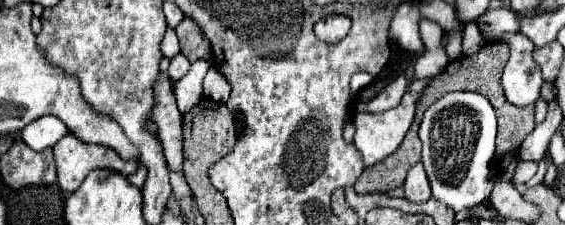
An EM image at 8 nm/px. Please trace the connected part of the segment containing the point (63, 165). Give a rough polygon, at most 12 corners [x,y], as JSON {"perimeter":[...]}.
{"perimeter":[[71,133],[53,147],[59,185],[81,187],[93,169],[137,171],[105,145],[83,143]]}

